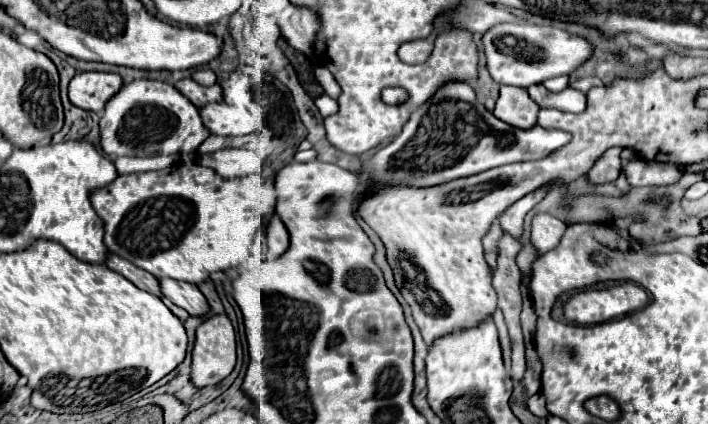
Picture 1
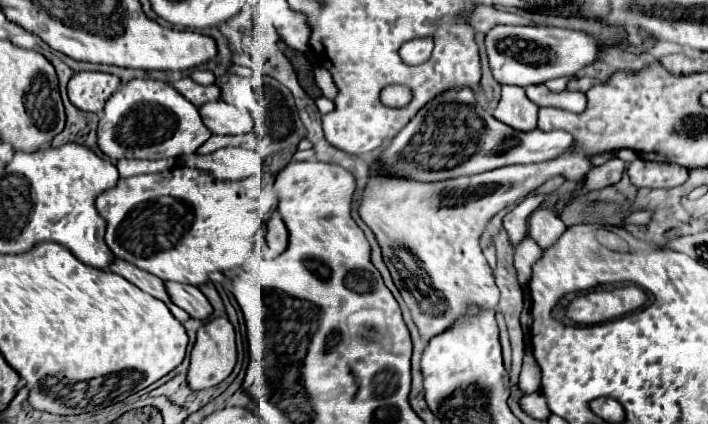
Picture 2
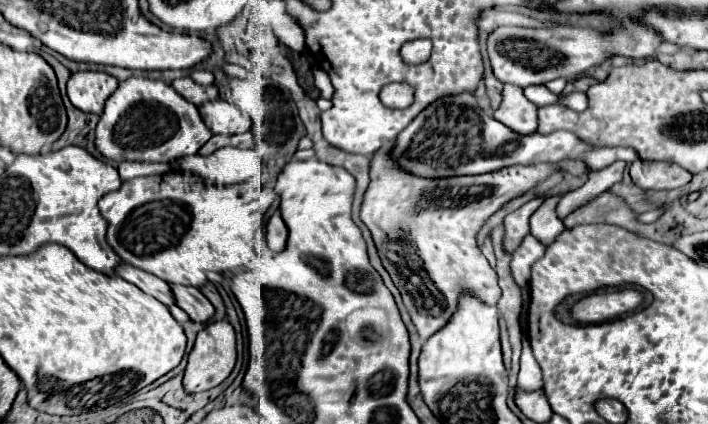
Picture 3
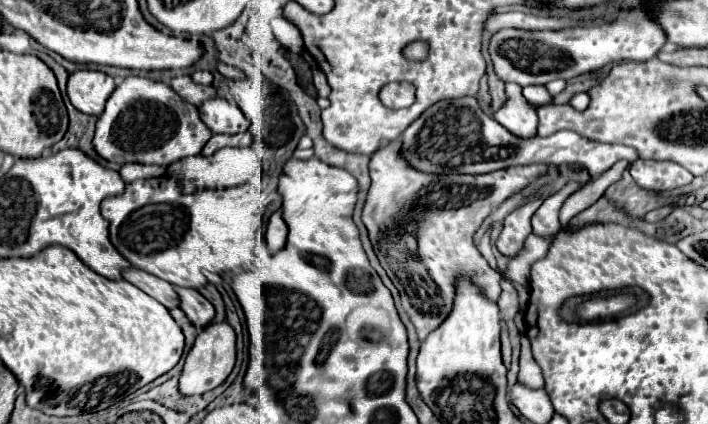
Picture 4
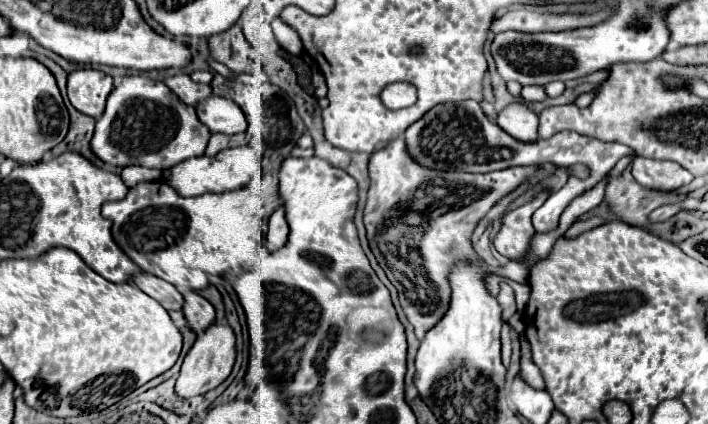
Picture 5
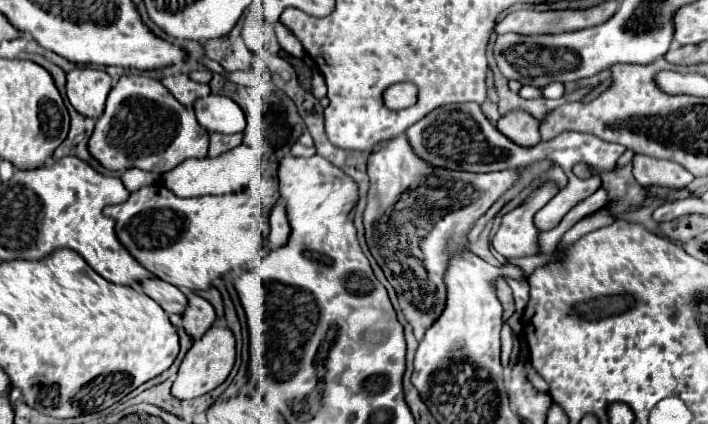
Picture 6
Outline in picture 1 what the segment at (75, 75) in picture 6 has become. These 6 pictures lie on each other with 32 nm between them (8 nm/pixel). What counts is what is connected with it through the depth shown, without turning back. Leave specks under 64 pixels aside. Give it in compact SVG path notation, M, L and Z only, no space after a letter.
M78 72L68 88L70 100L90 112L102 114L106 102L120 92L124 80L120 74L112 72Z

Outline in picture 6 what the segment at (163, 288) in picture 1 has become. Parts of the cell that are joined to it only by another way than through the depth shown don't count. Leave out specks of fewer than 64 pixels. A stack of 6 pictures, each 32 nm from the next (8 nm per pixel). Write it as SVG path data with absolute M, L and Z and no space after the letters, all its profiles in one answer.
M186 290L184 294L188 294L188 310L184 310L184 328L190 336L200 338L216 320L214 308L208 300L200 298L192 290Z

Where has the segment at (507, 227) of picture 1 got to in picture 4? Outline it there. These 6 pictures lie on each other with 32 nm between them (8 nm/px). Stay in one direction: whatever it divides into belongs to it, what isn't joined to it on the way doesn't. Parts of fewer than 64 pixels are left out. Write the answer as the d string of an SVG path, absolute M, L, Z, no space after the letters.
M536 198L524 206L520 206L518 210L510 212L504 220L504 230L498 238L498 250L504 256L514 256L518 252L518 248L522 248L526 238L531 234L530 216L534 214L534 208L538 208L542 202L542 198Z

